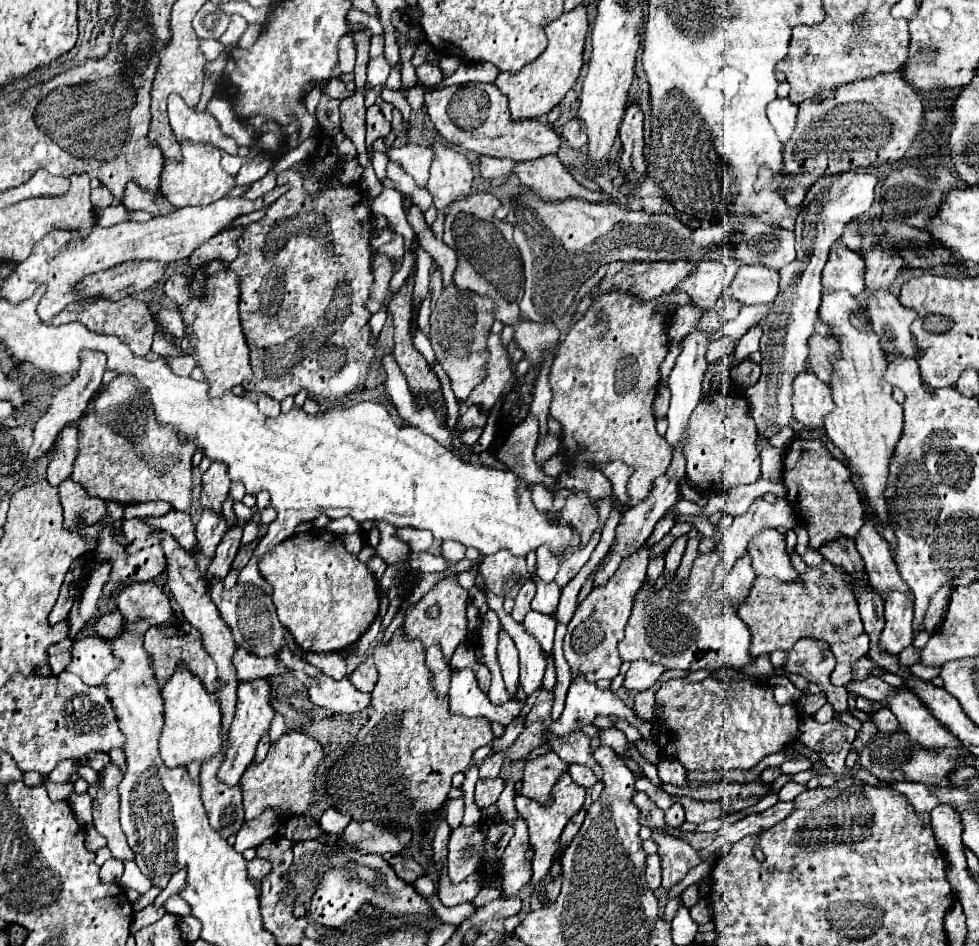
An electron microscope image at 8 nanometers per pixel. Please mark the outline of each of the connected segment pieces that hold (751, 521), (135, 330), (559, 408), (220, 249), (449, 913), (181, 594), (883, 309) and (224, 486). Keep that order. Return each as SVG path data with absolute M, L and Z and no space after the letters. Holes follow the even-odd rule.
M759 497L743 515L737 515L737 517L733 519L733 525L727 529L725 541L723 541L721 545L717 545L717 549L715 549L715 551L721 555L721 563L715 567L711 585L707 587L705 595L713 595L715 591L719 591L719 589L723 587L723 583L725 583L725 579L729 577L729 573L731 573L733 565L737 563L737 559L741 559L741 557L747 553L749 539L751 539L759 529L763 529L763 527L775 527L775 523L777 523L777 527L783 527L783 529L793 529L793 527L797 525L795 511L793 511L793 507L789 507L789 501L783 499L783 497L777 497L775 503L767 503L767 501L763 501L763 499Z
M125 297L119 301L105 301L105 299L83 299L83 301L75 301L69 307L65 307L55 319L53 325L63 325L69 321L79 321L85 327L97 331L97 333L105 333L105 335L115 335L119 337L137 357L145 357L151 351L151 343L153 343L153 333L155 333L155 319L149 311L149 307L135 299L135 297Z
M611 289L609 293L605 291L603 295L597 295L597 299L587 309L587 313L573 325L567 337L559 343L559 349L549 373L549 385L553 391L551 417L559 421L563 427L561 443L567 459L573 461L575 455L581 455L581 459L585 459L593 467L601 467L609 461L623 461L625 465L629 465L633 469L633 475L627 481L629 509L649 497L653 489L653 481L667 471L671 461L669 445L655 431L653 399L657 395L657 385L661 377L659 367L669 351L667 321L669 321L671 309L679 309L689 301L691 297L687 293L675 291L675 289L651 301L641 301L633 297L629 291L621 291L621 289ZM661 305L667 305L671 309L659 311Z
M233 227L233 229L225 229L221 233L217 233L215 237L211 237L207 243L203 243L197 251L193 251L193 255L189 257L189 273L197 267L209 263L209 259L225 259L225 261L233 261L237 257L237 239L241 235L241 227Z
M431 897L429 903L431 903L435 915L443 923L449 923L449 925L455 925L455 927L459 927L465 919L469 919L475 913L475 905L473 903L461 903L461 905L455 905L455 907L443 907L437 897Z
M161 533L161 545L165 549L167 555L167 579L169 579L169 589L175 597L175 601L181 607L181 613L185 617L185 621L189 621L203 639L203 647L205 651L213 657L215 665L217 665L217 673L221 679L221 689L219 689L219 703L221 703L221 713L223 713L223 749L225 749L225 731L229 731L229 719L233 719L233 711L235 711L235 701L237 701L237 677L233 675L233 665L231 665L231 657L235 651L235 643L231 637L229 627L225 627L225 621L221 619L215 603L209 599L207 591L205 591L205 579L203 575L197 571L193 559L189 557L189 553L169 535L169 533Z
M879 291L869 301L867 313L869 313L871 325L879 337L881 349L885 351L887 363L893 363L897 355L901 355L905 359L915 359L915 361L919 359L921 351L909 329L917 317L917 313L913 309L903 307L899 303L899 299L893 297L891 293Z
M213 463L201 477L201 509L209 509L213 513L221 513L223 503L229 495L229 477L225 471L225 463Z

